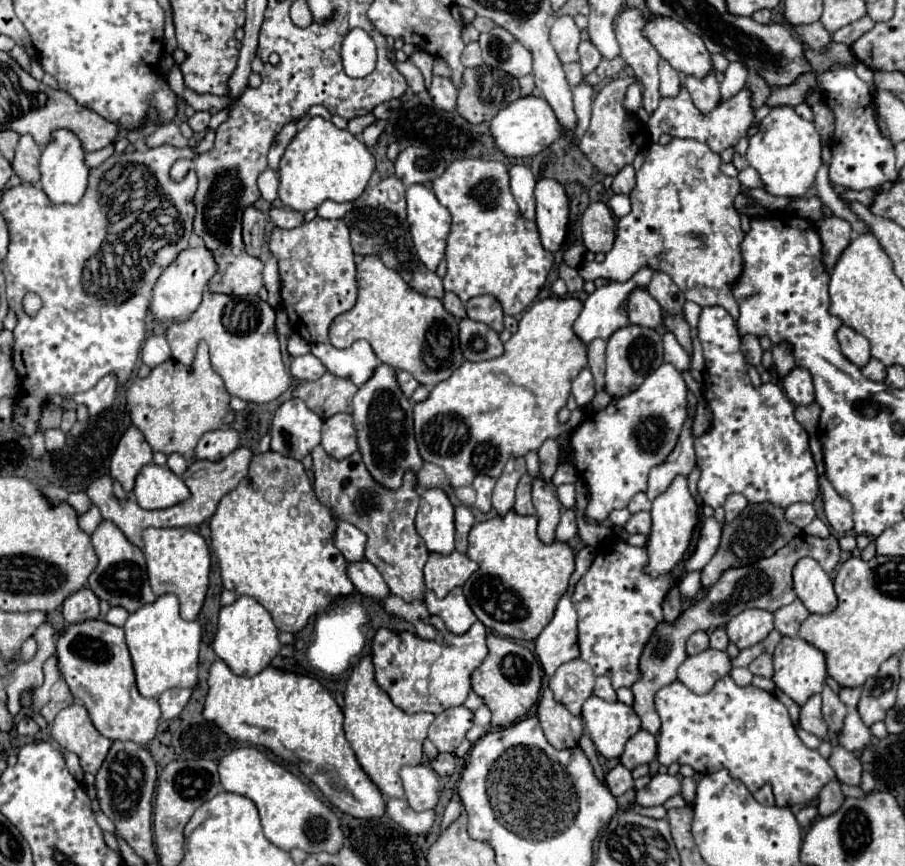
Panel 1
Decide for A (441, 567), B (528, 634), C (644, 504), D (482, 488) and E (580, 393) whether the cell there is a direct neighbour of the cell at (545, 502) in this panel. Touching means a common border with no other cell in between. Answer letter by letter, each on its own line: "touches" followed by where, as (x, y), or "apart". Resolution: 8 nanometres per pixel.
A: apart
B: touches (538, 537)
C: apart
D: apart
E: apart

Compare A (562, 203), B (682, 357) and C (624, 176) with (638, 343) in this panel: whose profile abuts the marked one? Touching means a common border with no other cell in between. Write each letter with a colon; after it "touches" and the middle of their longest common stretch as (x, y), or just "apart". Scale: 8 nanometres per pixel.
A: apart
B: touches (662, 346)
C: apart

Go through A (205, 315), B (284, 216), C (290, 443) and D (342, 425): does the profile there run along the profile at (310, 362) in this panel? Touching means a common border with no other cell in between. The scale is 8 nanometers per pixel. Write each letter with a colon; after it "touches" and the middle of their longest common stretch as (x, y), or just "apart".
A: touches (290, 373)
B: apart
C: apart
D: apart

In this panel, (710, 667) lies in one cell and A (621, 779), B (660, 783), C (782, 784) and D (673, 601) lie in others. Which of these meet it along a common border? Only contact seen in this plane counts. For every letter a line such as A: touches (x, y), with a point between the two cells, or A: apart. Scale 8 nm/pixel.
A: apart
B: apart
C: touches (697, 692)
D: apart

